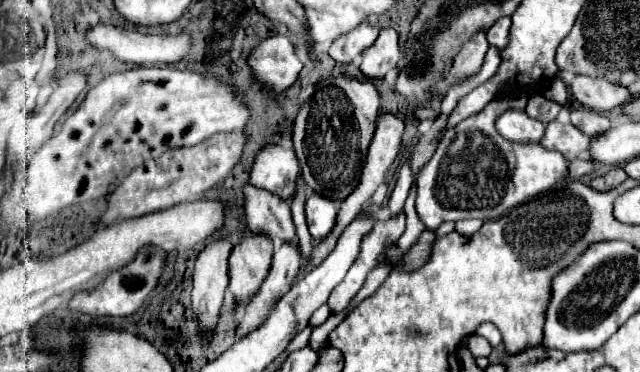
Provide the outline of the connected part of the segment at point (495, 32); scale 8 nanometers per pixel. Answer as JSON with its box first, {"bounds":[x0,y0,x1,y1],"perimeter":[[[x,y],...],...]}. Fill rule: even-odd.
{"bounds":[486,18,510,50],"perimeter":[[[502,18],[498,20],[486,34],[488,44],[492,44],[494,48],[502,50],[504,46],[508,46],[508,30],[510,30],[510,18]]]}

